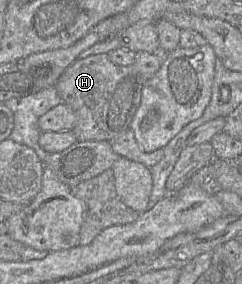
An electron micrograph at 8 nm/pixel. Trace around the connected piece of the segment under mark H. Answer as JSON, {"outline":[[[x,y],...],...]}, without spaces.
{"outline":[[[96,54],[87,58],[77,59],[62,74],[55,85],[63,103],[70,107],[77,116],[73,133],[77,141],[107,141],[127,131],[133,117],[140,106],[142,90],[147,80],[138,72],[134,65],[119,66],[113,63],[108,54]]]}

